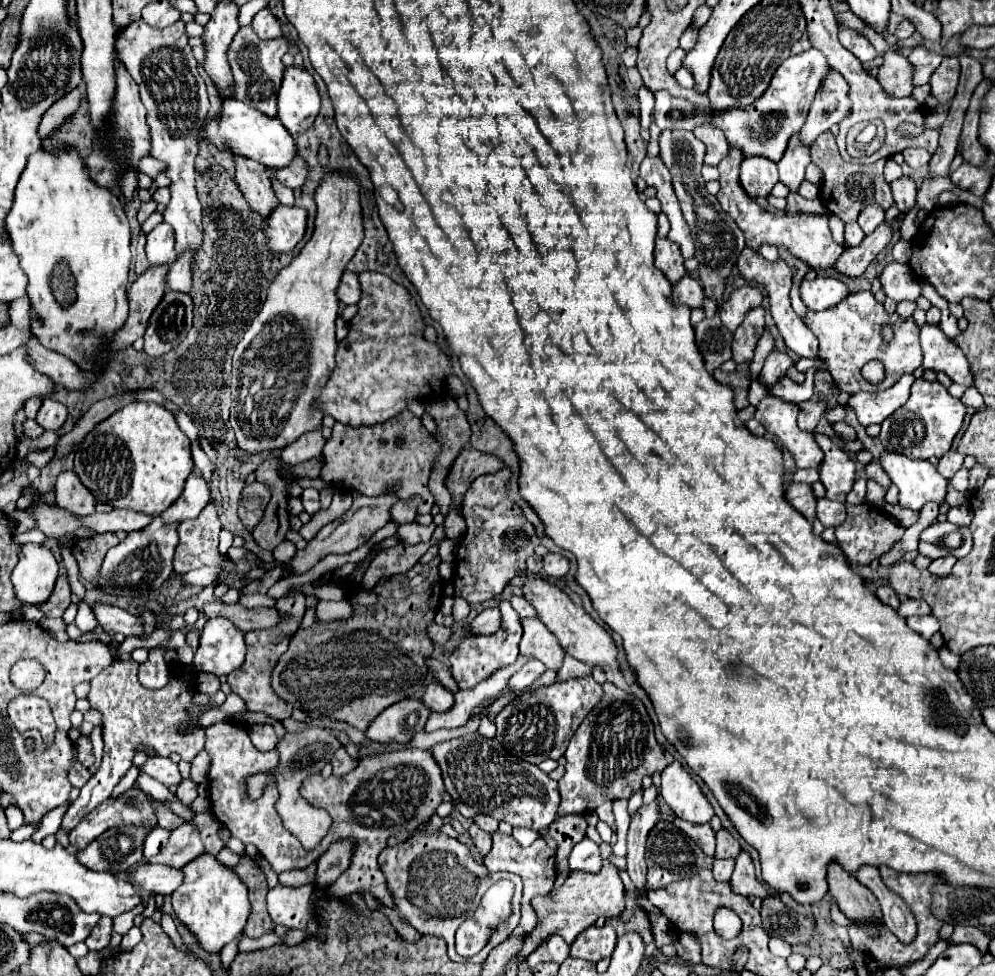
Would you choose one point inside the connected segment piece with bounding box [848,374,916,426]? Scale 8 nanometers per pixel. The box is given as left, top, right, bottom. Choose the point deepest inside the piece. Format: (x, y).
(871, 407)

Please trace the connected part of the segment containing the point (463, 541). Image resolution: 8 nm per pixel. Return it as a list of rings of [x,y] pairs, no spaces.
[[[502,468],[496,474],[480,476],[464,494],[462,516],[468,530],[460,538],[456,550],[454,586],[456,596],[462,596],[470,604],[500,596],[512,578],[526,574],[526,560],[534,554],[536,546],[540,546],[534,526],[526,520],[522,508],[508,496],[510,476],[508,468]]]

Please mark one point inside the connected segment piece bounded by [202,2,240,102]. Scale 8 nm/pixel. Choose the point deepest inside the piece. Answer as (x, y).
(218, 33)

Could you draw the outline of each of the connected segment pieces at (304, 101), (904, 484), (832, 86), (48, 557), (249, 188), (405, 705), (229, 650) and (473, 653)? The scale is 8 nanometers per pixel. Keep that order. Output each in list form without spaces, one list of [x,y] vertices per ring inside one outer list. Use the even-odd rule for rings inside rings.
[[[288,66],[278,92],[278,118],[286,130],[296,138],[312,126],[318,110],[320,96],[314,78],[304,68]]]
[[[884,450],[880,464],[900,488],[900,506],[920,510],[926,502],[944,502],[948,480],[928,460],[910,460]]]
[[[832,70],[810,106],[806,124],[800,130],[802,142],[810,146],[822,132],[838,126],[848,116],[850,106],[852,100],[848,98],[848,82],[844,82],[842,74]]]
[[[22,544],[20,560],[12,570],[14,594],[24,606],[48,602],[58,580],[58,562],[46,546]]]
[[[234,156],[234,168],[236,168],[236,184],[252,210],[256,210],[262,218],[272,212],[272,208],[278,204],[272,184],[270,184],[270,170],[264,168],[260,162],[244,158],[244,156]]]
[[[406,698],[404,702],[388,706],[388,710],[384,710],[366,730],[366,736],[382,744],[406,744],[414,734],[424,730],[428,716],[428,706],[424,706],[422,700]]]
[[[210,618],[202,630],[194,666],[200,672],[224,676],[244,662],[244,654],[244,632],[226,618]]]
[[[508,600],[500,602],[500,610],[502,610],[502,628],[500,632],[494,632],[490,636],[478,636],[478,638],[468,638],[464,640],[450,656],[450,670],[452,670],[452,678],[456,680],[458,688],[472,688],[478,682],[482,682],[484,678],[488,678],[492,672],[496,672],[502,666],[508,666],[512,662],[516,662],[518,658],[518,644],[520,644],[520,634],[522,634],[522,624],[520,624],[520,616],[516,614],[516,610],[510,606]]]

